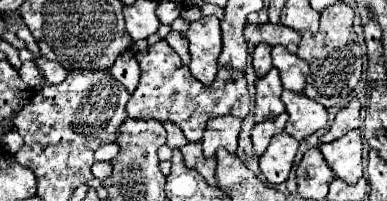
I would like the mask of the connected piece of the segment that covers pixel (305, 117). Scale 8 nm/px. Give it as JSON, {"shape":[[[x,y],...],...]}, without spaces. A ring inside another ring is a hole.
{"shape":[[[283,91],[281,99],[289,113],[285,133],[289,133],[291,137],[303,141],[305,137],[313,135],[315,131],[327,125],[327,109],[321,107],[317,101],[305,97],[303,93]]]}

